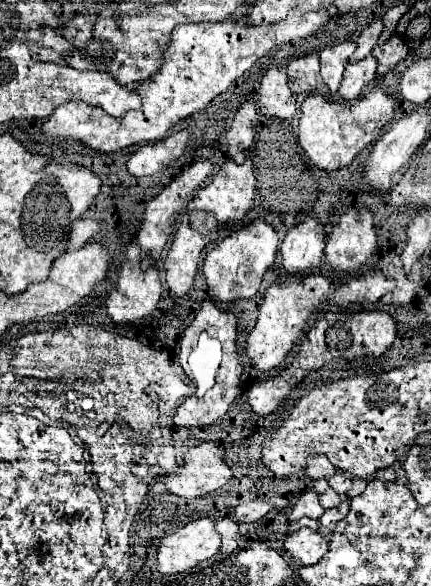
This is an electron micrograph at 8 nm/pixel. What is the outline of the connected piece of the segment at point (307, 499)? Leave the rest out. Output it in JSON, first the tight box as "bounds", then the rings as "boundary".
{"bounds":[290,491,324,521],"boundary":[[[308,491],[304,493],[298,503],[292,507],[292,513],[290,513],[290,519],[296,521],[300,517],[312,517],[312,519],[320,519],[324,513],[322,505],[320,505],[320,493],[316,491]]]}

